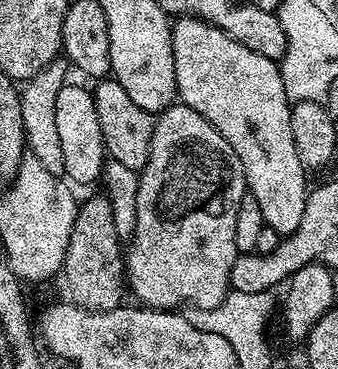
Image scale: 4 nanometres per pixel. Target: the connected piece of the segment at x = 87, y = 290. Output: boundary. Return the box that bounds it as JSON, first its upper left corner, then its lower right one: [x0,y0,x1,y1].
[62,198,125,313]

